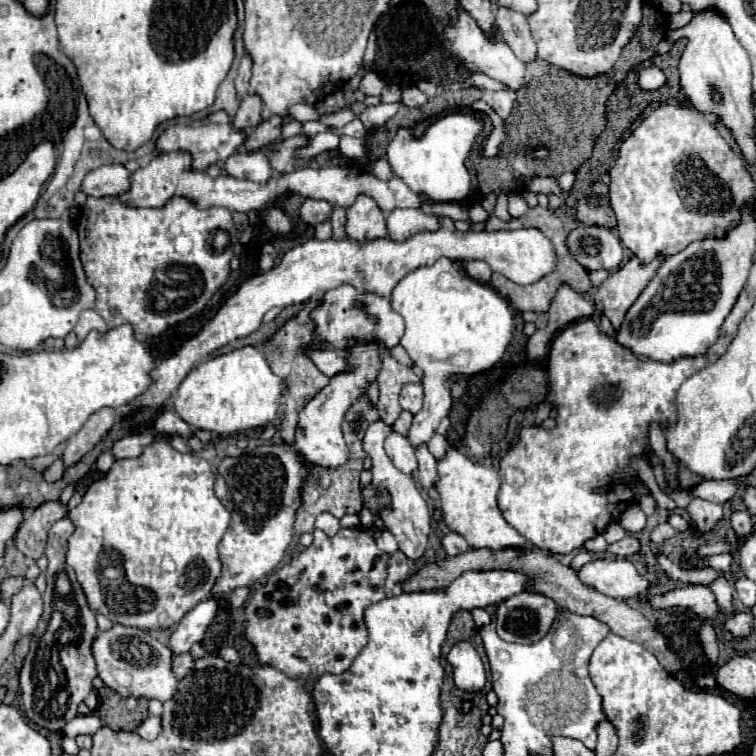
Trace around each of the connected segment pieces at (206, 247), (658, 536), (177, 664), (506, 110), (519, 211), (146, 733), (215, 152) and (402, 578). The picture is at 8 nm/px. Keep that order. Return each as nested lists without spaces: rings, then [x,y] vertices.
[[[88,196],[76,230],[80,236],[80,256],[86,276],[96,288],[94,310],[106,320],[108,328],[126,322],[134,324],[138,340],[142,342],[160,336],[170,326],[198,314],[230,276],[236,226],[228,208],[212,206],[198,210],[186,198],[174,198],[164,208],[134,208],[120,202],[118,196]]]
[[[666,522],[666,524],[660,524],[660,526],[656,526],[654,528],[654,532],[652,532],[652,540],[654,542],[664,542],[664,540],[668,540],[668,538],[672,538],[676,534],[676,530]]]
[[[184,652],[184,654],[178,654],[174,656],[174,672],[178,678],[184,678],[186,672],[190,672],[190,668],[194,666],[194,658],[190,652]]]
[[[498,90],[492,94],[492,108],[496,110],[498,116],[502,116],[504,120],[510,116],[512,108],[514,108],[514,100],[516,100],[516,94],[510,92],[510,90]]]
[[[512,194],[510,196],[510,204],[508,204],[508,208],[510,208],[510,214],[514,216],[514,218],[518,218],[518,216],[524,216],[526,212],[528,212],[528,204],[526,204],[526,200],[522,198],[522,196],[518,196],[518,194]]]
[[[148,716],[138,728],[138,734],[146,740],[154,740],[160,732],[162,732],[162,718],[160,716]]]
[[[220,110],[220,112],[212,112],[208,114],[204,120],[200,122],[190,122],[190,124],[174,124],[170,126],[160,138],[158,138],[158,150],[160,152],[172,152],[172,150],[186,150],[192,154],[192,168],[194,170],[206,170],[210,164],[216,162],[224,162],[230,154],[234,154],[236,150],[242,148],[242,144],[246,142],[246,132],[238,130],[232,126],[230,116]]]
[[[398,550],[390,556],[390,562],[388,562],[388,578],[386,578],[386,596],[400,596],[404,590],[402,590],[402,584],[406,582],[406,576],[410,572],[410,566],[408,566],[408,558]]]

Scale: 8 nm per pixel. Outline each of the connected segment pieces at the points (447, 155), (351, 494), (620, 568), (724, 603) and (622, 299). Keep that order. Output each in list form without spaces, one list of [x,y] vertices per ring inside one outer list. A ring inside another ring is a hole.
[[[446,114],[432,124],[422,138],[414,138],[408,128],[398,128],[388,146],[388,162],[398,178],[402,178],[412,192],[430,202],[460,202],[470,192],[470,172],[464,164],[474,138],[480,134],[482,124],[472,116]]]
[[[366,396],[362,400],[358,400],[354,410],[350,410],[346,414],[346,420],[344,420],[344,436],[346,436],[346,444],[350,446],[350,462],[346,466],[340,466],[340,468],[334,468],[334,470],[310,466],[308,482],[302,488],[302,510],[296,516],[296,534],[298,536],[304,534],[304,532],[312,532],[314,530],[314,520],[322,512],[330,512],[336,518],[342,518],[344,514],[358,514],[360,512],[362,494],[360,494],[358,480],[360,480],[360,472],[362,472],[362,462],[366,458],[366,452],[362,452],[362,436],[364,436],[366,428],[378,418],[380,416],[378,416],[376,406],[372,406]],[[356,414],[360,414],[360,416],[356,416]],[[356,420],[360,420],[360,428],[358,430],[354,428]]]
[[[598,558],[578,570],[584,584],[598,588],[602,594],[628,600],[646,592],[652,584],[646,580],[632,562],[614,560],[614,558]]]
[[[720,576],[714,584],[714,594],[718,596],[718,604],[722,608],[722,612],[732,614],[734,612],[734,588],[728,584],[728,580],[724,576]]]
[[[658,254],[650,264],[640,264],[640,260],[632,256],[624,266],[612,272],[598,286],[594,294],[596,308],[602,310],[602,314],[610,318],[614,328],[620,328],[624,314],[636,302],[636,298],[648,286],[648,282],[654,278],[662,262],[664,262],[662,254]]]

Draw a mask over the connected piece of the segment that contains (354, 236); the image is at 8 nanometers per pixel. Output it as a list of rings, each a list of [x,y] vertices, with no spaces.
[[[358,194],[354,204],[346,208],[344,230],[346,236],[358,244],[386,238],[386,216],[374,198]]]

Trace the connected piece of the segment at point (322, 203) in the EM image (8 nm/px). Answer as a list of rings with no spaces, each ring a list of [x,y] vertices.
[[[306,198],[302,208],[300,208],[300,218],[306,222],[306,224],[320,224],[324,222],[328,216],[332,214],[332,206],[326,202],[326,200],[312,200],[312,198]]]

